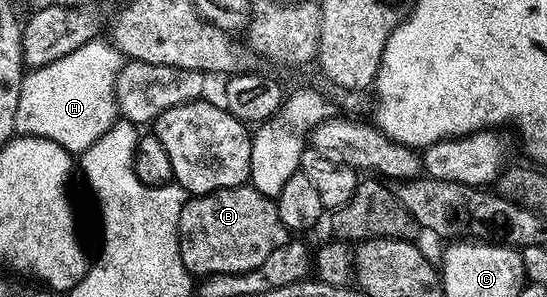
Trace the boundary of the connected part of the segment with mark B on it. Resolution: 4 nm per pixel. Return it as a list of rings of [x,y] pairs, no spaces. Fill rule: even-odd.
[[[243,185],[187,198],[178,222],[178,240],[185,267],[192,275],[205,277],[218,275],[220,272],[250,272],[273,250],[288,243],[290,232],[280,217],[277,202],[273,198],[263,195],[251,185]]]

